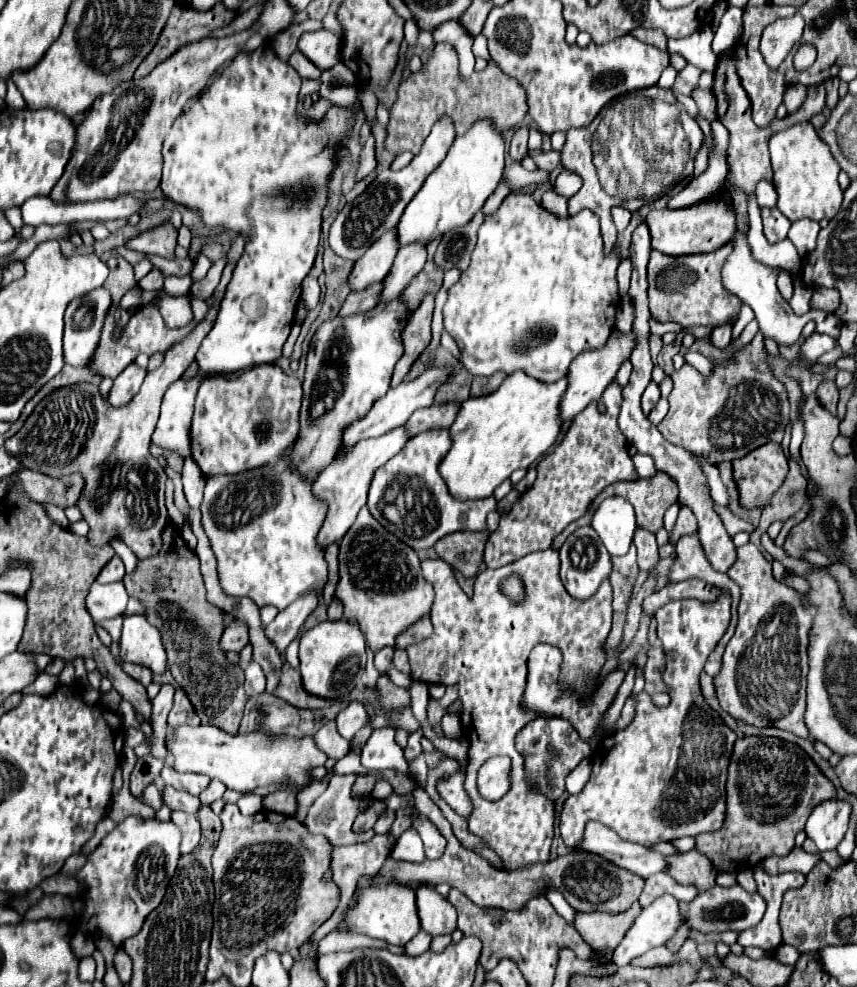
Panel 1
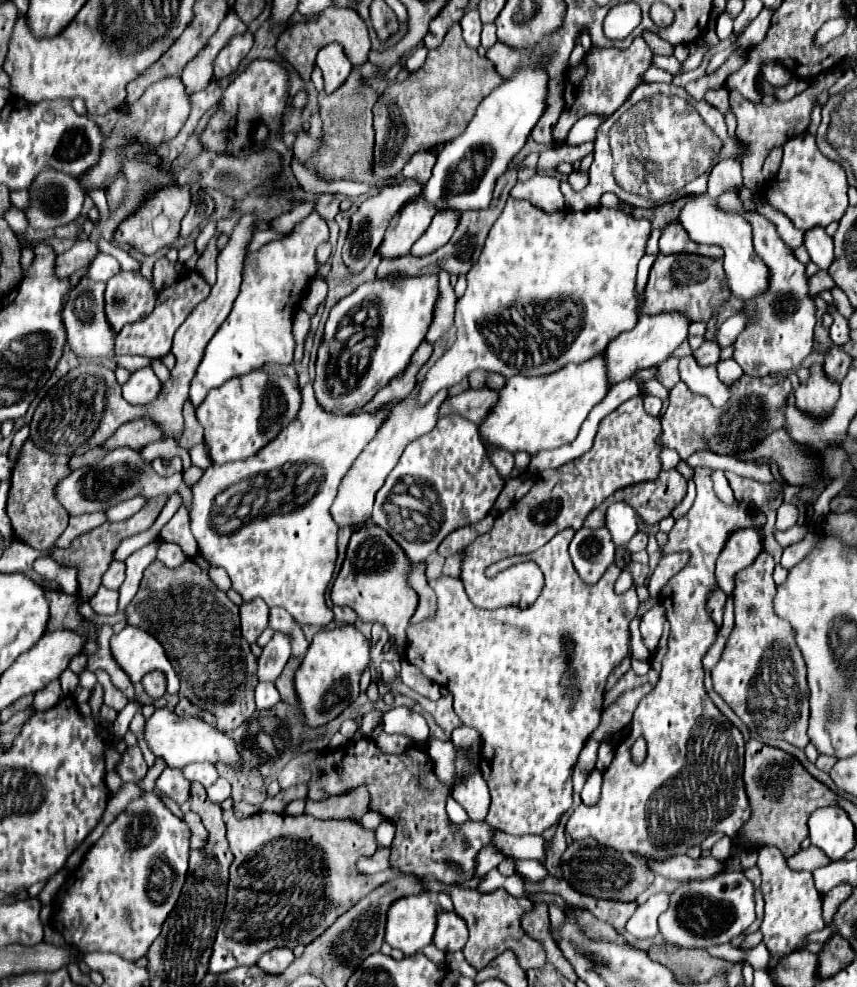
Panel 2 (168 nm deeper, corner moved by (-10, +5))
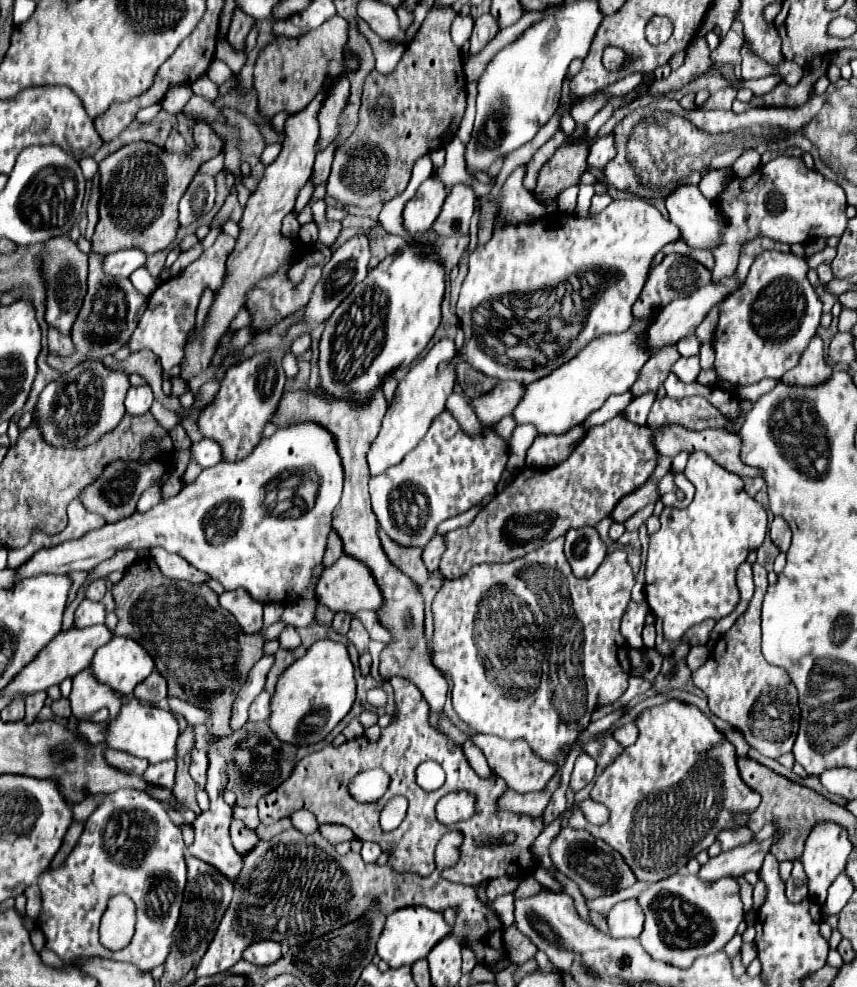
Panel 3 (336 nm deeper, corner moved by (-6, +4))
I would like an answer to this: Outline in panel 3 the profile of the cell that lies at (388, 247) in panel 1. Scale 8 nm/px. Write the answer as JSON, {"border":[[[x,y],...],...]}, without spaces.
{"border":[[[427,178],[419,186],[415,198],[409,200],[405,206],[405,212],[403,212],[405,228],[413,234],[425,232],[437,220],[445,198],[447,198],[445,184],[441,184],[435,178]]]}

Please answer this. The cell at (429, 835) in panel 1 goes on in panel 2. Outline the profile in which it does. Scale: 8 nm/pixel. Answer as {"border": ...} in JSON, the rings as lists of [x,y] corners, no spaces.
{"border":[[[494,845],[484,846],[477,854],[475,877],[484,877],[491,869],[497,868],[504,858],[505,855]]]}

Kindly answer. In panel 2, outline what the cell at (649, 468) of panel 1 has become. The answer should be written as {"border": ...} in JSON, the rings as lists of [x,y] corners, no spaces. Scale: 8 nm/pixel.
{"border":[[[665,447],[665,449],[661,449],[659,459],[661,459],[663,469],[673,469],[677,465],[677,461],[679,461],[679,455],[677,455],[677,451],[671,451],[671,449]]]}

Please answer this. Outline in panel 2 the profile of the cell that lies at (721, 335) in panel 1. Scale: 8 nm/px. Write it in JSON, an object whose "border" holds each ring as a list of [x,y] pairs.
{"border":[[[713,339],[713,341],[705,341],[695,353],[695,359],[701,363],[701,365],[715,365],[717,361],[719,361],[719,355],[721,355],[721,347],[719,347],[719,343],[717,343],[717,339]]]}

